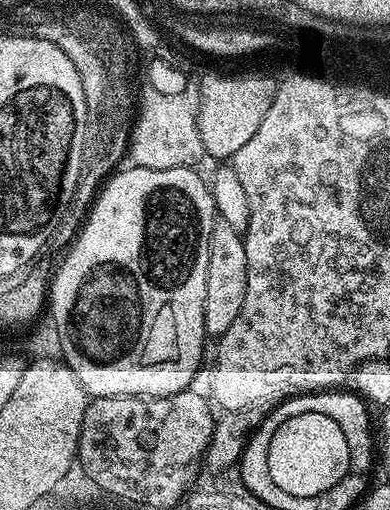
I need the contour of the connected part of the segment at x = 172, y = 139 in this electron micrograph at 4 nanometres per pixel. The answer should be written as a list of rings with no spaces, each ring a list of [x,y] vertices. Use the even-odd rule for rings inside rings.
[[[188,84],[182,92],[165,95],[150,85],[140,90],[140,105],[136,110],[134,128],[130,131],[128,158],[133,165],[144,168],[197,167],[204,158],[198,131],[198,87]]]

